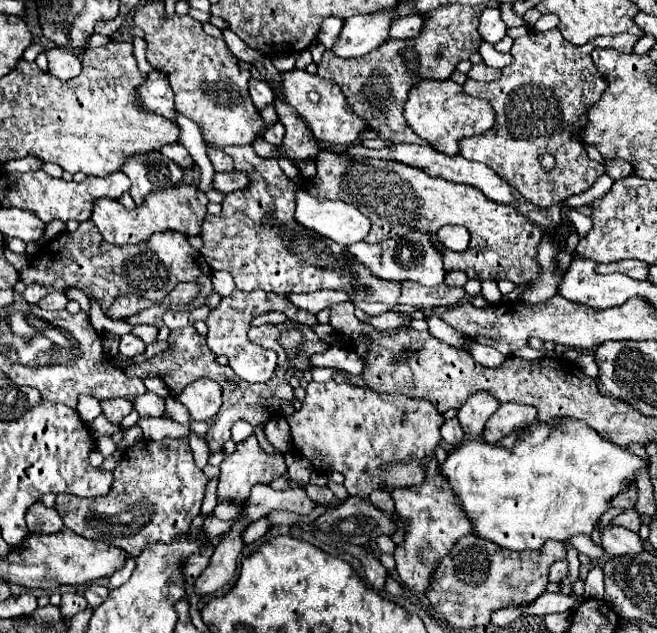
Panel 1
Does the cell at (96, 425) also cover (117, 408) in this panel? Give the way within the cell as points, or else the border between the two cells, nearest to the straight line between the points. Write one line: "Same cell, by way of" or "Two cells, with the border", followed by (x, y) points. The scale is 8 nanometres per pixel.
Two cells, with the border (102, 414), (104, 414), (108, 418), (108, 421), (110, 421), (110, 423), (115, 423), (116, 425), (120, 426)

